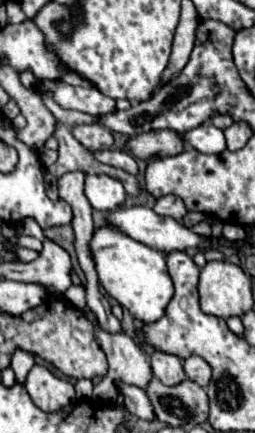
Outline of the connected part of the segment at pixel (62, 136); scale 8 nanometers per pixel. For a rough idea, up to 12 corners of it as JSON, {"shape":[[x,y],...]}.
{"shape":[[56,122],[58,160],[48,168],[60,178],[70,170],[108,174],[130,196],[140,184],[120,168],[100,164],[70,128]]}

